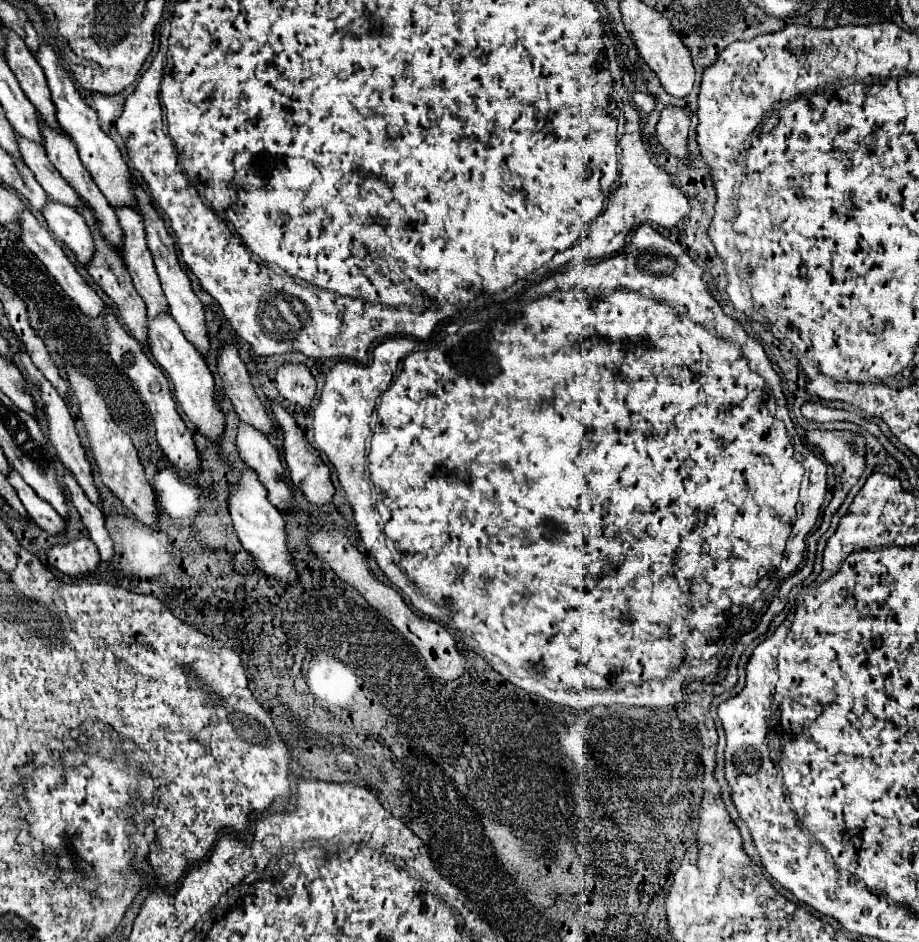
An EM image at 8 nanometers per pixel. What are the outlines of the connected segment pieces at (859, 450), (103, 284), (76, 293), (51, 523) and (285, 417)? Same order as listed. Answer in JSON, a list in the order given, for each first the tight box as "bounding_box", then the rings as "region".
[{"bounding_box":[807,428,867,546],"region":[[[815,428],[815,430],[807,430],[807,442],[809,442],[811,446],[815,446],[815,448],[821,452],[821,456],[825,458],[825,462],[829,462],[829,464],[833,466],[835,478],[837,478],[833,498],[831,498],[829,506],[823,510],[821,526],[819,526],[819,530],[813,534],[813,538],[809,540],[809,544],[813,546],[813,542],[829,528],[829,520],[831,520],[831,516],[835,514],[835,510],[839,510],[839,506],[843,504],[847,492],[849,492],[849,490],[857,484],[857,480],[861,478],[861,474],[863,474],[863,470],[865,470],[865,452],[867,452],[867,448],[865,448],[865,438],[863,438],[863,434],[851,432],[851,430],[817,430],[817,428]]]},{"bounding_box":[83,204,149,346],"region":[[[83,204],[83,218],[87,220],[87,224],[91,226],[93,236],[95,236],[95,256],[93,256],[91,264],[87,266],[87,272],[91,274],[91,278],[95,280],[95,284],[97,284],[97,286],[99,286],[99,288],[101,288],[101,290],[117,304],[119,314],[121,314],[121,318],[125,320],[127,330],[131,332],[131,336],[135,336],[141,344],[149,346],[149,344],[147,344],[147,316],[145,316],[145,302],[141,300],[141,296],[139,296],[137,290],[133,288],[131,276],[129,276],[129,272],[127,272],[123,260],[119,258],[119,252],[117,252],[113,246],[109,246],[109,244],[101,238],[101,234],[97,232],[97,228],[95,228],[95,224],[93,224],[93,216],[91,216],[91,212],[89,212],[89,208],[87,208],[85,204]]]},{"bounding_box":[21,210,105,318],"region":[[[25,210],[23,216],[21,216],[21,228],[23,228],[23,234],[21,234],[21,242],[45,264],[45,268],[49,270],[49,274],[57,280],[57,284],[63,288],[63,292],[79,306],[79,310],[89,316],[89,318],[97,318],[103,310],[105,310],[105,302],[99,298],[99,294],[81,278],[81,274],[75,270],[75,266],[71,264],[71,260],[65,256],[63,248],[53,240],[53,236],[49,234],[47,228],[41,228],[41,224],[35,220],[35,216]]]},{"bounding_box":[7,470,67,536],"region":[[[11,470],[11,474],[9,474],[7,480],[13,484],[13,488],[17,490],[17,494],[19,494],[23,506],[27,508],[31,520],[33,520],[41,530],[45,530],[45,532],[51,534],[51,536],[65,534],[65,530],[67,530],[65,520],[53,510],[51,504],[47,504],[45,500],[41,500],[41,498],[35,494],[35,490],[29,488],[27,482],[21,480],[19,472]]]},{"bounding_box":[271,402,335,508],"region":[[[271,402],[271,410],[273,410],[273,416],[275,416],[275,422],[277,426],[283,430],[285,434],[285,462],[289,466],[289,476],[291,476],[291,482],[305,494],[305,498],[317,506],[317,508],[323,508],[327,506],[331,500],[333,500],[333,494],[335,494],[335,486],[331,482],[331,472],[327,468],[327,464],[321,460],[319,452],[307,442],[305,438],[305,432],[301,428],[297,428],[295,420],[291,414],[285,412],[285,408],[281,408],[277,402]]]}]

